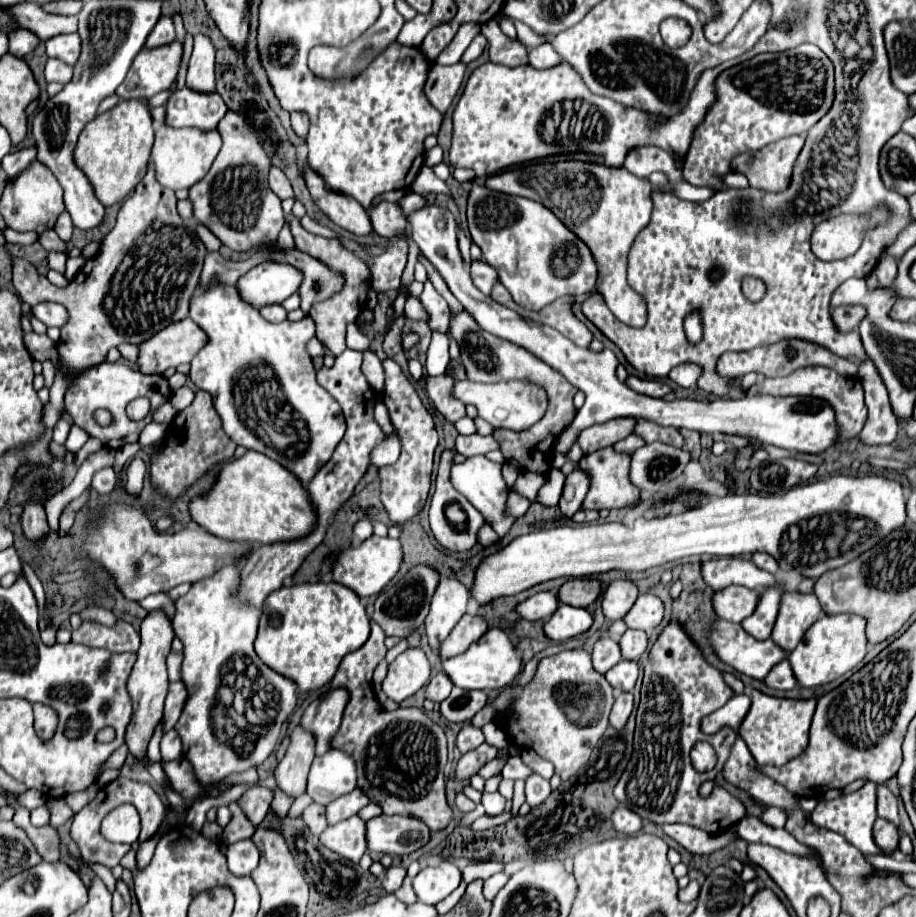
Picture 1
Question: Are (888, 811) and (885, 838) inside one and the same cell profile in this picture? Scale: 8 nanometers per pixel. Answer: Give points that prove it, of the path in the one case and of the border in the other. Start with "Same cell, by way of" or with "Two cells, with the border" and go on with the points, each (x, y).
Two cells, with the border (878, 817), (890, 821), (890, 824), (896, 825), (898, 832), (900, 832), (900, 836)

